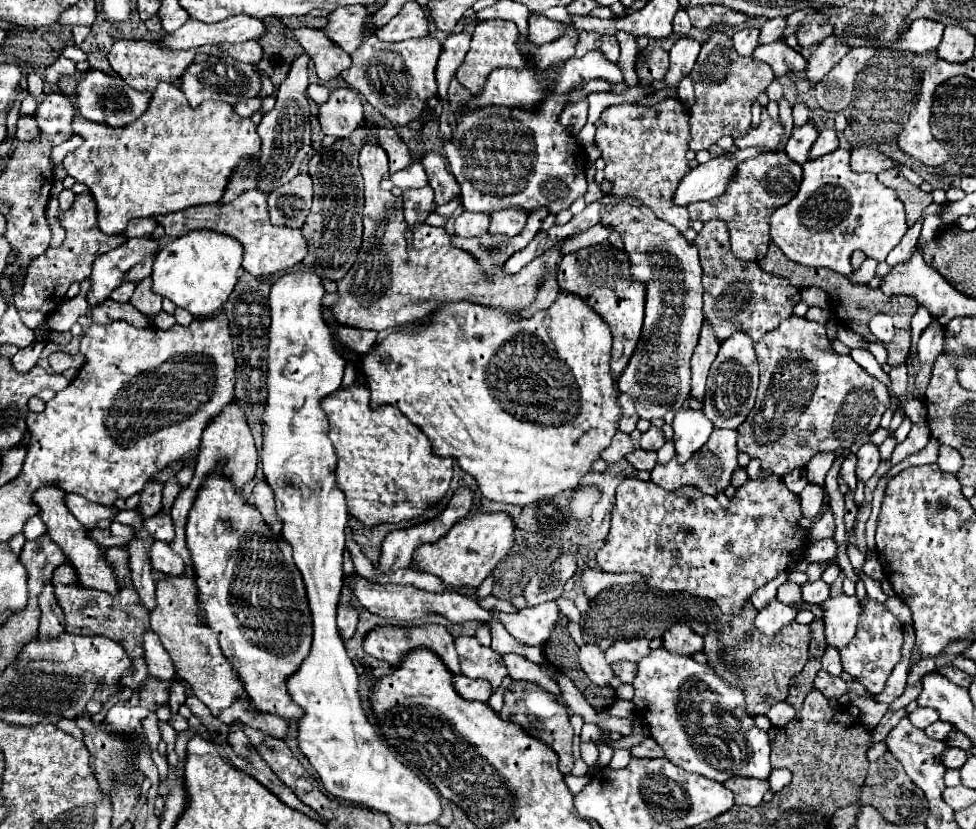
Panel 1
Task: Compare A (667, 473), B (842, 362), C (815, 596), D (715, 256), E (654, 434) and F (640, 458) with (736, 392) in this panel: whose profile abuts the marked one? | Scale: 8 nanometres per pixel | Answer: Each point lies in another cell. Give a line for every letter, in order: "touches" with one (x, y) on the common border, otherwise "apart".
A: touches (725, 428)
B: touches (749, 412)
C: apart
D: touches (741, 331)
E: apart
F: apart

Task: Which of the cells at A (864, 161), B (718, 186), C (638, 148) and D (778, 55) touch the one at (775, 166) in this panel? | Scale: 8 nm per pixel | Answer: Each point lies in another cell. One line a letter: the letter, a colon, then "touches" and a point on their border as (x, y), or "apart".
A: apart
B: touches (728, 183)
C: touches (688, 213)
D: apart

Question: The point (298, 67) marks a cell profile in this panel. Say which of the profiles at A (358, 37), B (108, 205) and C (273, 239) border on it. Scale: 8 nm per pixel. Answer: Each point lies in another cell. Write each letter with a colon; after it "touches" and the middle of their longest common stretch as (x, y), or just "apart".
A: apart
B: touches (260, 140)
C: touches (263, 190)

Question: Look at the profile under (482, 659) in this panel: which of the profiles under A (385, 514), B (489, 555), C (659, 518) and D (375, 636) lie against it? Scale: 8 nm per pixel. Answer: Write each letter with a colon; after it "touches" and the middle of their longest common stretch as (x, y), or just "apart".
A: apart
B: apart
C: apart
D: touches (457, 654)

